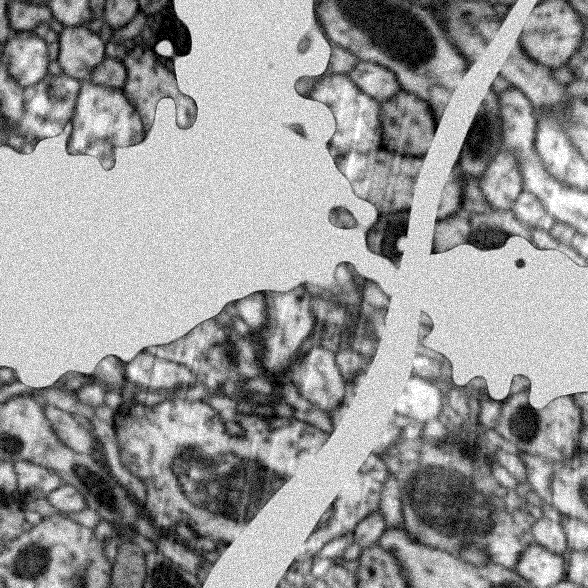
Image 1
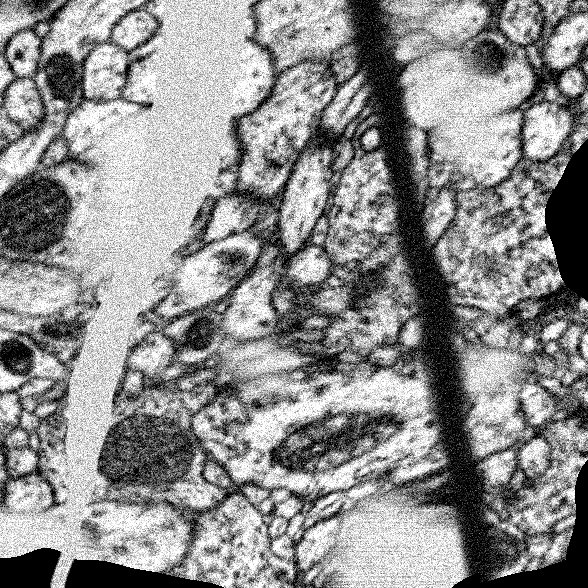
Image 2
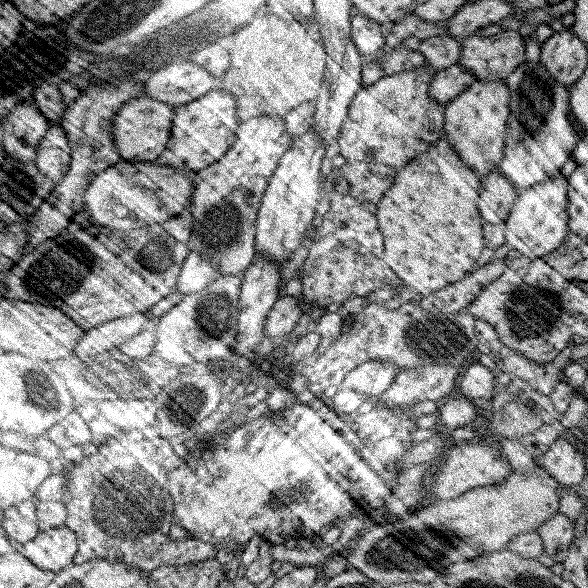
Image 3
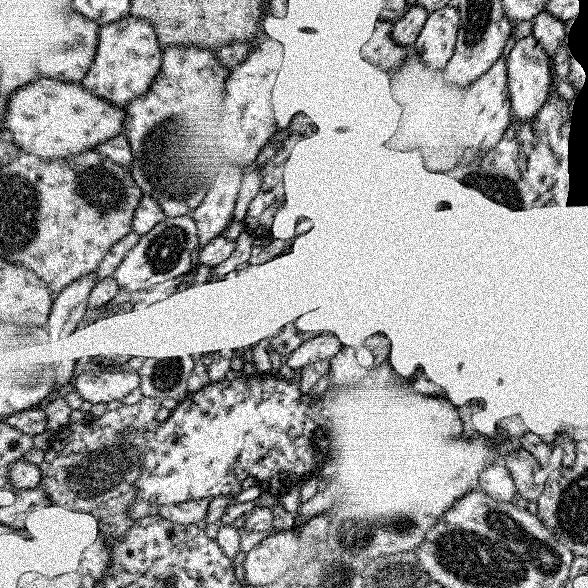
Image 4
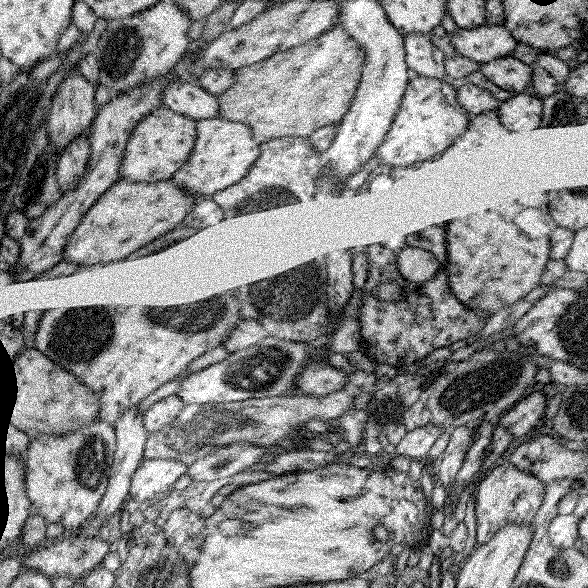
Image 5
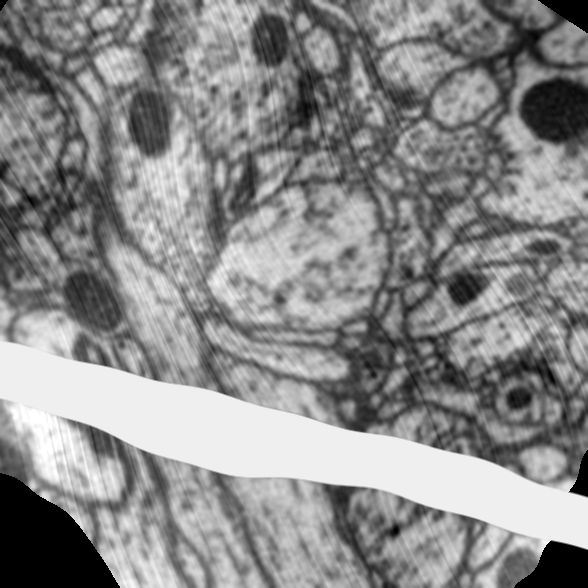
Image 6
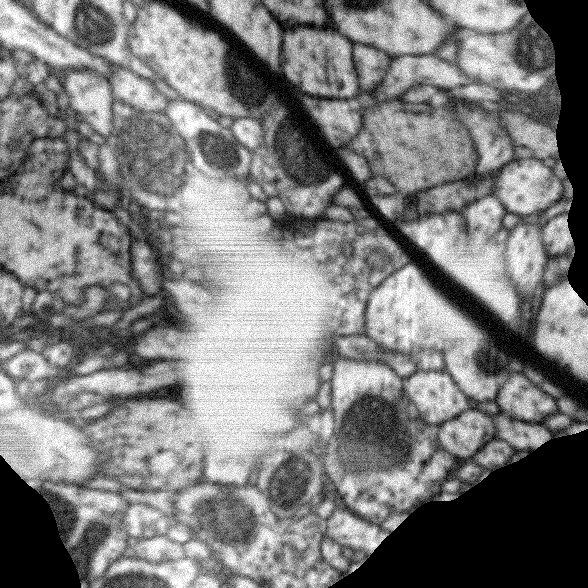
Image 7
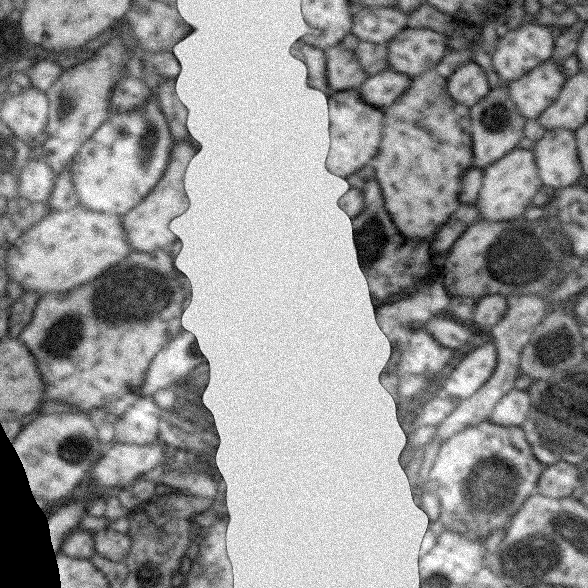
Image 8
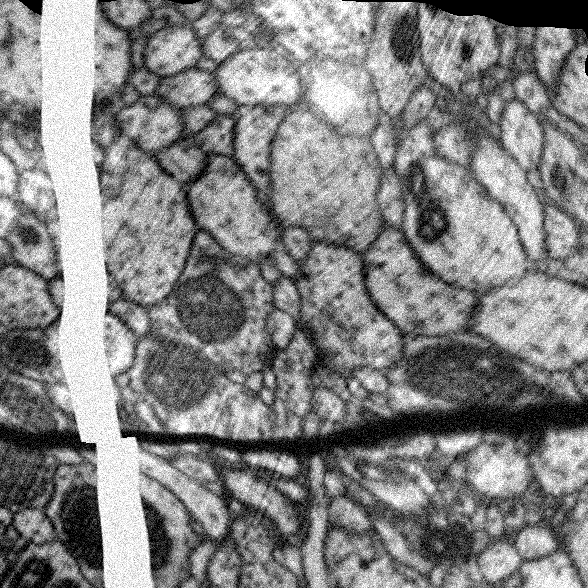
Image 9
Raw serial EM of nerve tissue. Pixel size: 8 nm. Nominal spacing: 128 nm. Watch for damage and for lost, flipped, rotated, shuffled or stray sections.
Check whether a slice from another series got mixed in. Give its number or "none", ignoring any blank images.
6

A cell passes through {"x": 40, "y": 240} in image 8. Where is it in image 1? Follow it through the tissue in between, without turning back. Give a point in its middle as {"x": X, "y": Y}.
{"x": 368, "y": 185}

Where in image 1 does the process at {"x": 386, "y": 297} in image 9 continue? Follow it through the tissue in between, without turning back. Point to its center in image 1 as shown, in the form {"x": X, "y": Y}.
{"x": 339, "y": 114}

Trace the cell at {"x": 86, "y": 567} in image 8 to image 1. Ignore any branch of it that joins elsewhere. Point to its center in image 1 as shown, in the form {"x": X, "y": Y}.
{"x": 540, "y": 568}

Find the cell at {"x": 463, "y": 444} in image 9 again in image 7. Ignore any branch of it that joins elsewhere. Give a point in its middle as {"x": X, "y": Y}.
{"x": 143, "y": 97}

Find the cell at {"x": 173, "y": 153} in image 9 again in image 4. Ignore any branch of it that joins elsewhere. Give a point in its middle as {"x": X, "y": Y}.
{"x": 409, "y": 29}

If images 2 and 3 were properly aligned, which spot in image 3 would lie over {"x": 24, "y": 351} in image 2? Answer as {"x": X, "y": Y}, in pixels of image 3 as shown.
{"x": 63, "y": 390}

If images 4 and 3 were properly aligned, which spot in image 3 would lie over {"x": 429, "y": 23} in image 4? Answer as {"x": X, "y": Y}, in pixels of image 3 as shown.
{"x": 463, "y": 96}

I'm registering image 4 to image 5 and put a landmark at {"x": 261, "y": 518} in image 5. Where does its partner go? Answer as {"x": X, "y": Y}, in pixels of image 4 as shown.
{"x": 179, "y": 442}

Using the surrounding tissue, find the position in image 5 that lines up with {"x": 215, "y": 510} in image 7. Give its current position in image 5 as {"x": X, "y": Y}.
{"x": 575, "y": 479}

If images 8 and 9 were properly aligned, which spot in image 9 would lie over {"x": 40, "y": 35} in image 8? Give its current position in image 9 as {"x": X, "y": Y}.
{"x": 489, "y": 59}

